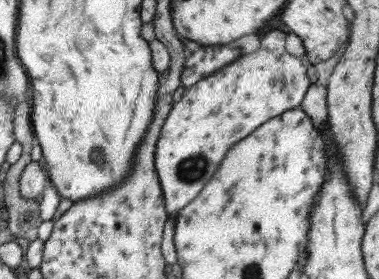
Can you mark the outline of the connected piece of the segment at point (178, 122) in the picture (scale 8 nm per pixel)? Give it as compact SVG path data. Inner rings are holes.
M269 28L265 32L265 36L261 36L261 48L257 48L255 52L249 52L245 56L239 56L237 60L223 66L215 74L211 74L211 76L199 80L197 84L193 84L191 88L187 88L183 92L183 96L179 98L179 102L171 105L155 143L154 164L165 213L177 213L197 197L203 185L215 172L215 166L221 164L225 152L235 142L245 138L249 132L253 132L255 128L260 127L263 122L270 118L298 108L309 84L304 58L289 54L285 50L284 32ZM183 162L187 162L185 172L179 172L177 168Z

